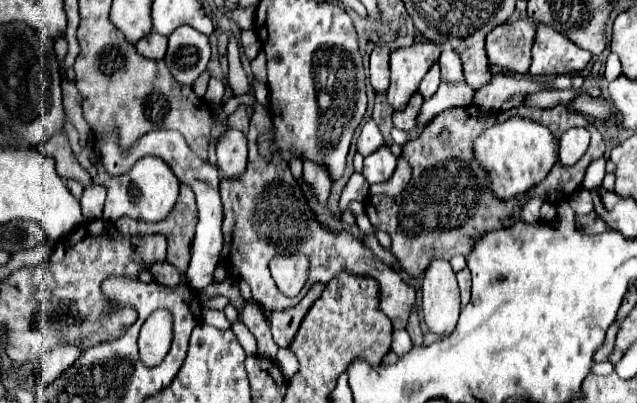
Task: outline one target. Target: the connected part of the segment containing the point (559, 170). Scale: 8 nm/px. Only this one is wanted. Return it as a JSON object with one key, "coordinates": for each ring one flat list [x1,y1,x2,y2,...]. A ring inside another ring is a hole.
{"coordinates":[[560,104,554,108,546,108,546,110,522,106,522,116,528,116,530,120,548,126,556,140,560,140,560,136,574,126,586,128,592,134,592,140,590,140,586,154,580,158,580,162,576,162,574,166,564,166,558,160,552,172,548,172,548,176,538,186,530,188,526,194,514,196,512,200,496,198,496,194,492,192,488,184,486,172,480,168,480,164,476,164,472,156,474,140,486,128,492,126,492,120,486,114,482,114,476,106,464,106,464,108,454,106,436,114,432,122,424,128,420,138,402,146,400,156,412,166,412,180,404,188,402,196,390,198,382,194,382,196,376,196,372,204,374,208,378,206,378,218,374,220,376,230,384,230,390,234,392,238,390,250,398,258,400,266,410,272,410,276,420,276,428,268,428,264,436,258,450,260,454,254,468,256,468,252,472,252,476,240,484,236,484,232,506,228,518,222,522,206,534,196,546,198,552,204,568,200,576,190,580,190,588,164,604,154,606,146,604,146,600,130,588,118,584,118,580,112,570,110,568,106],[442,126,450,130,448,144,440,144,438,140,438,132],[416,178,418,178,418,190,416,190],[402,200,404,200,404,228,400,224]]}

